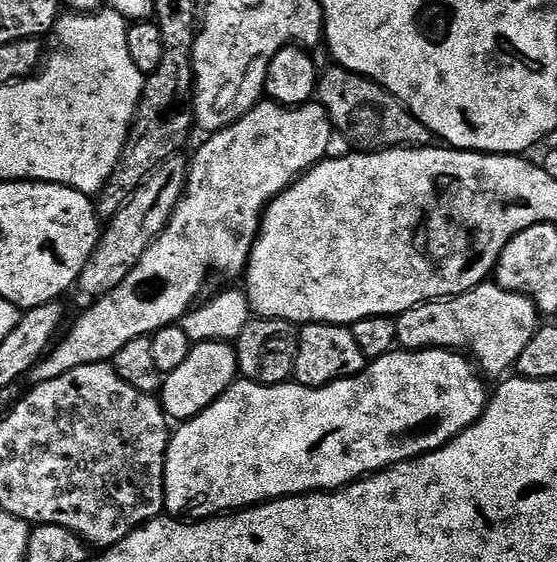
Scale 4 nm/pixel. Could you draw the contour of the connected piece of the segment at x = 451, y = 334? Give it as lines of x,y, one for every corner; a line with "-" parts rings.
484,281
463,295
422,303
411,311
404,311
395,319
395,324
400,348
409,351
428,351
430,347
458,349
470,353
488,376
503,377
514,368
517,357
521,357
525,345
529,345
539,330
541,312
528,295
509,293
494,281

